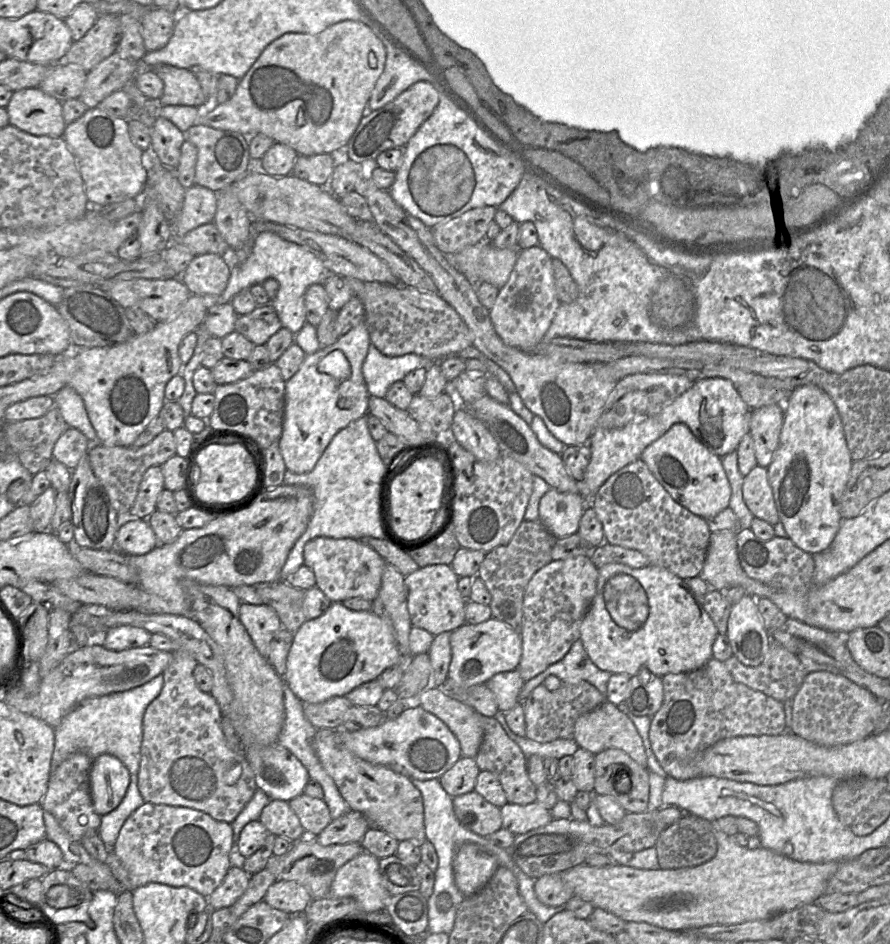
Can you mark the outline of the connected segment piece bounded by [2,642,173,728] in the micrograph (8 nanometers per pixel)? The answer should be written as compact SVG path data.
M93 642L82 647L74 647L55 669L41 679L36 695L29 695L25 691L10 691L2 699L20 712L56 728L61 720L83 701L140 687L163 674L172 659L173 653L160 651L149 645L111 651L101 642Z

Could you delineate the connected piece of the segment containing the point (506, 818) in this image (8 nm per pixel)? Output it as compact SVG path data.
M537 801L527 805L508 802L500 810L502 828L509 830L514 835L525 834L545 826L552 820L551 811L544 808Z

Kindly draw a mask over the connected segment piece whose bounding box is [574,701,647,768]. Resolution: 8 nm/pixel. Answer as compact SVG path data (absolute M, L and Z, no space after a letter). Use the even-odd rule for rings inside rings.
M605 701L595 709L582 714L576 720L574 724L574 740L579 747L595 755L609 748L622 749L638 764L647 768L647 757L642 738L635 725L626 714L621 712L615 704L609 701Z

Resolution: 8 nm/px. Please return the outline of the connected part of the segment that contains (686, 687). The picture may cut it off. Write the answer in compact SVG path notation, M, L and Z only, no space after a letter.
M711 658L703 667L661 677L664 698L660 709L651 717L649 740L667 776L679 781L700 777L697 775L697 756L720 740L743 736L775 736L787 731L783 703L736 682L724 662Z

